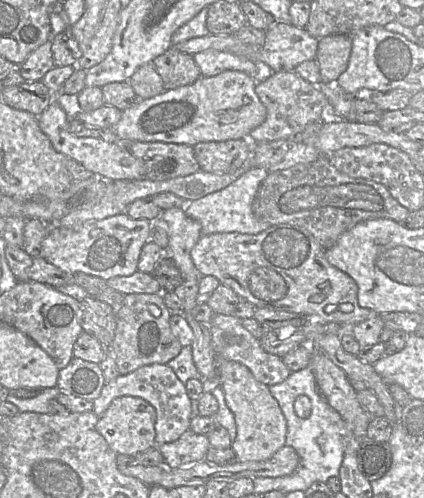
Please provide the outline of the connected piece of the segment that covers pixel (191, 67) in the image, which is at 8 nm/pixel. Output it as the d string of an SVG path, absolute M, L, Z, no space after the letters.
M174 47L154 58L152 62L163 80L165 90L192 84L202 76L193 56Z

